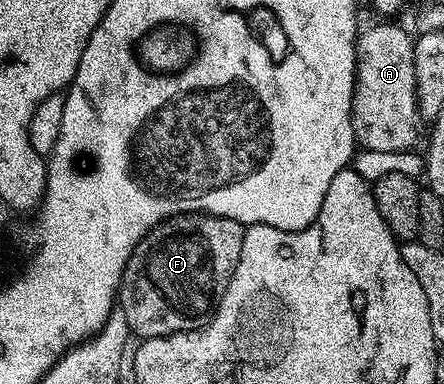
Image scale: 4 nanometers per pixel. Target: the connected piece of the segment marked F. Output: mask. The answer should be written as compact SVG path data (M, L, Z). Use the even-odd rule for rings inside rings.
M178 213L148 231L126 261L117 296L131 334L145 339L203 329L228 291L245 234L236 219L211 213Z

